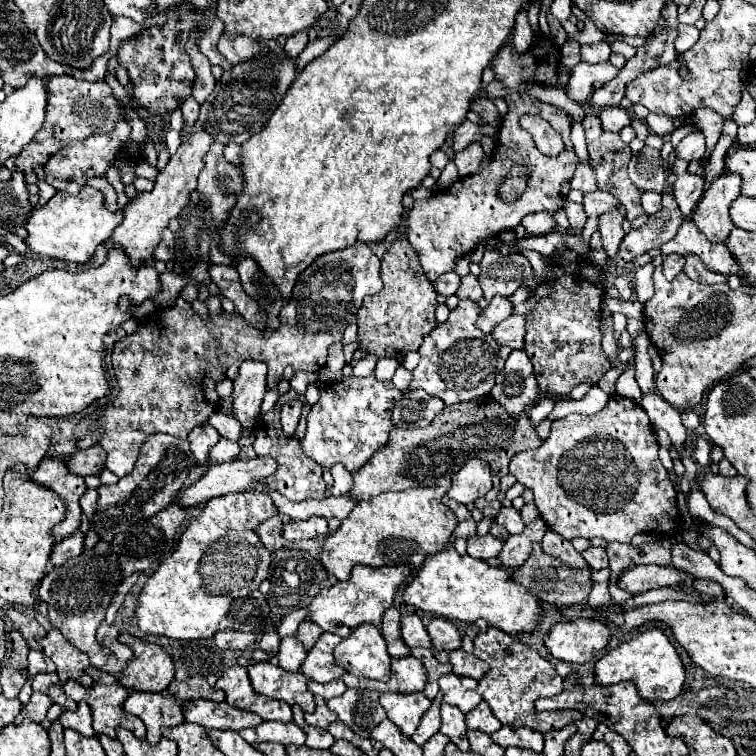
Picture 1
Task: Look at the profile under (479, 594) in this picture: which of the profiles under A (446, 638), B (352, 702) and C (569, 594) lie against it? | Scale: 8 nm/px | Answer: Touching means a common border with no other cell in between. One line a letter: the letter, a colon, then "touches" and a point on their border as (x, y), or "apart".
A: touches (447, 619)
B: apart
C: touches (526, 589)

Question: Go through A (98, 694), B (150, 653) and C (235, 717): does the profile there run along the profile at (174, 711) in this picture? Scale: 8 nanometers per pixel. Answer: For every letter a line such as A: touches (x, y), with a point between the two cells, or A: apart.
A: touches (135, 715)
B: touches (155, 691)
C: touches (198, 698)

